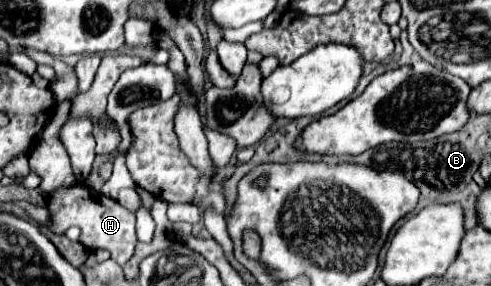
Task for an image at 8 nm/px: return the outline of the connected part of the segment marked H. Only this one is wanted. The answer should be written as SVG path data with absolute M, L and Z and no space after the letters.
M77 182L75 186L71 188L61 188L57 190L51 198L49 198L49 214L51 214L51 224L49 228L57 234L63 234L69 226L79 226L81 228L81 238L79 242L85 246L85 248L91 248L91 250L109 250L111 252L111 258L117 262L117 264L125 264L131 256L133 256L133 250L135 250L135 244L137 244L137 234L135 234L135 214L129 212L127 208L123 208L119 202L87 188L87 186L81 186L81 182Z

